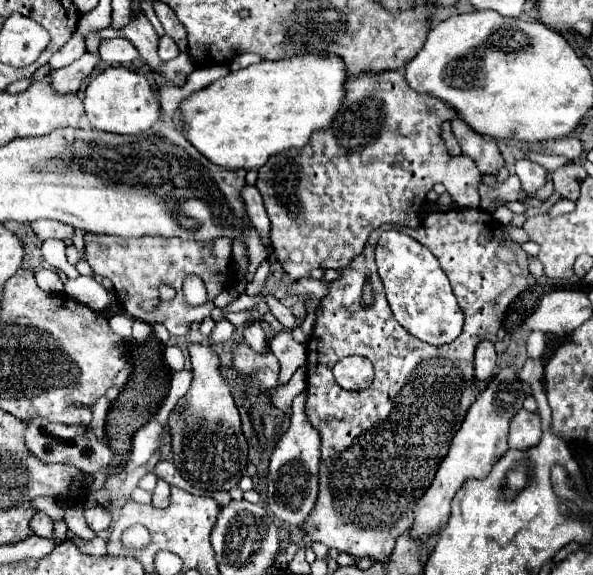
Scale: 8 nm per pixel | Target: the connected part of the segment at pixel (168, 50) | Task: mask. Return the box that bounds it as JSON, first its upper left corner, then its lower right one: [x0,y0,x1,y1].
[158,34,180,62]

